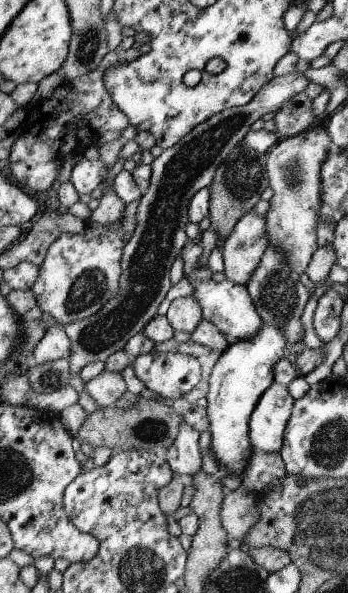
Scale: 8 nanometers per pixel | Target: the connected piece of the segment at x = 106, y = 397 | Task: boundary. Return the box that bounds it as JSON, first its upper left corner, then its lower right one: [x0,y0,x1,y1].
[84,371,126,409]

